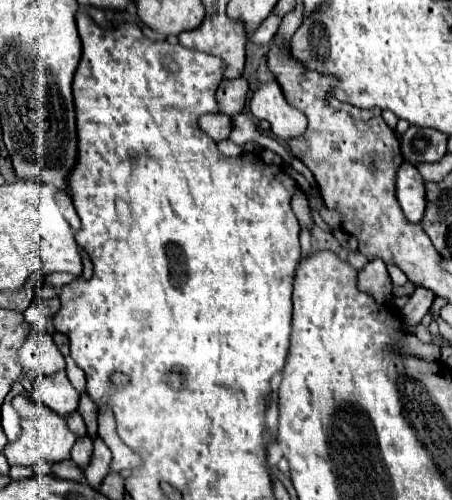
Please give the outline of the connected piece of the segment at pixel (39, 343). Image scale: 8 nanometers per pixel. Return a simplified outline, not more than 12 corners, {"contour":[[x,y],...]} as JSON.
{"contour":[[31,333],[19,349],[25,373],[53,375],[65,359],[51,335]]}

